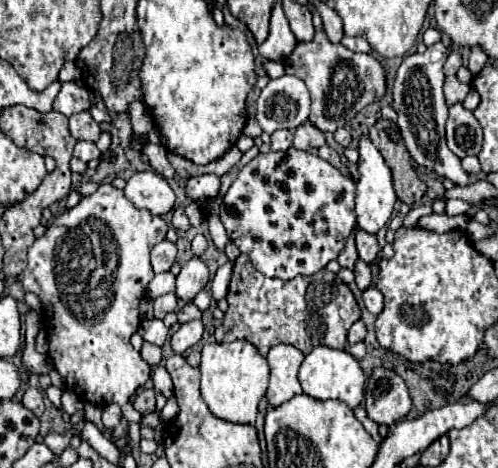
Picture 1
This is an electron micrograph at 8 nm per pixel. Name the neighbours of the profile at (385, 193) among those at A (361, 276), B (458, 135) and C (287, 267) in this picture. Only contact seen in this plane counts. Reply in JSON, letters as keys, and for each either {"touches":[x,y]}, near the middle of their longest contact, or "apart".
{"A":"apart","B":"apart","C":{"touches":[354,205]}}

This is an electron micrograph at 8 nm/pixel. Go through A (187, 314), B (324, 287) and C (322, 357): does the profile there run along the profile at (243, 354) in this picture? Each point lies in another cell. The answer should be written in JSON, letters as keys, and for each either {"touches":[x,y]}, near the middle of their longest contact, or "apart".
{"A":"apart","B":{"touches":[246,341]},"C":"apart"}

